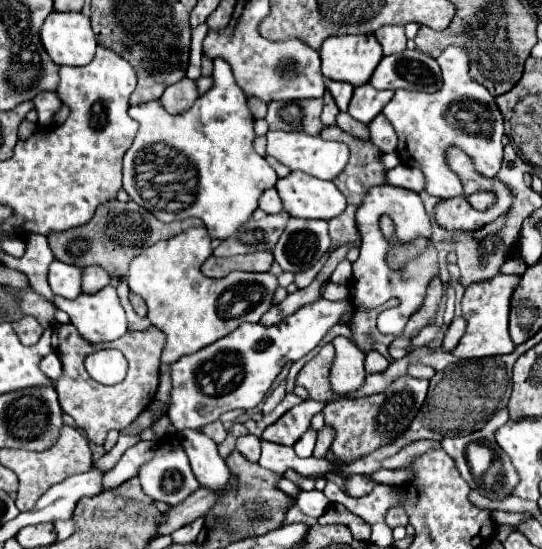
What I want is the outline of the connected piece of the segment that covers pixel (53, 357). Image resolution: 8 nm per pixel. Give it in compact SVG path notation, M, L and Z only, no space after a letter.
M49 353L49 355L45 355L39 363L41 363L43 373L45 373L51 381L55 381L55 379L61 375L61 361L59 361L57 353Z

